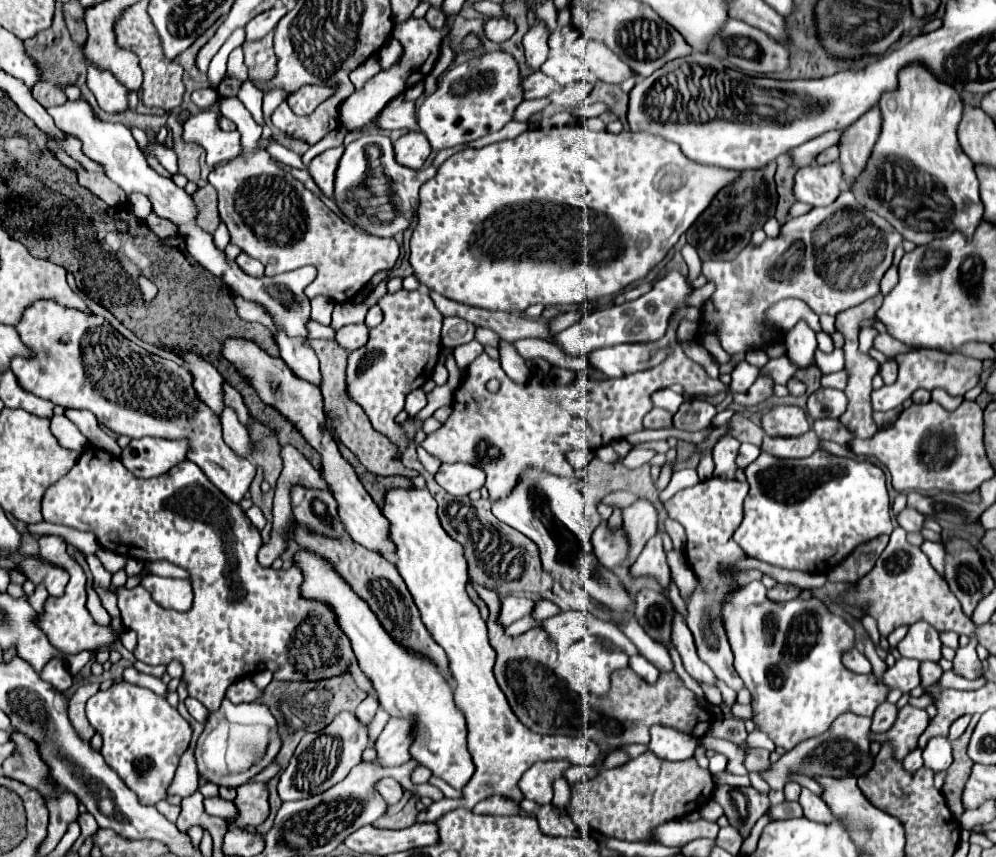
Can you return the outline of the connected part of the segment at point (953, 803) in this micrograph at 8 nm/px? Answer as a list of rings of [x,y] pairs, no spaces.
[[[974,714],[968,725],[968,730],[964,732],[964,736],[952,742],[954,762],[952,762],[952,766],[950,766],[948,772],[946,772],[944,786],[942,786],[942,794],[944,794],[944,798],[946,798],[948,808],[952,810],[952,814],[954,814],[956,818],[960,818],[960,814],[964,812],[962,802],[960,802],[960,794],[962,794],[962,788],[964,788],[968,776],[970,776],[970,768],[972,768],[972,764],[974,764],[974,762],[968,758],[966,748],[968,748],[968,740],[970,740],[972,731],[979,718],[980,714]]]

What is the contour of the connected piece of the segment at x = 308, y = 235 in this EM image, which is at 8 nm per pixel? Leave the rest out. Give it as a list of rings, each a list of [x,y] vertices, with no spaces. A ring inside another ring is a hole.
[[[250,112],[248,124],[236,124],[236,130],[242,136],[244,154],[216,166],[208,182],[218,190],[218,210],[230,230],[230,242],[260,260],[266,268],[266,276],[290,272],[300,266],[316,266],[318,274],[314,282],[306,286],[306,296],[310,300],[314,296],[326,296],[334,302],[348,302],[374,274],[394,268],[400,254],[396,240],[376,238],[342,222],[300,180],[276,166],[266,150],[258,150],[262,126]]]

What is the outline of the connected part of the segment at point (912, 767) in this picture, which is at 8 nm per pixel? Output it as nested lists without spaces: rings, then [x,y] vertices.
[[[920,748],[912,750],[912,752],[904,758],[902,768],[904,768],[906,772],[916,772],[918,768],[922,768],[922,750],[920,750]]]

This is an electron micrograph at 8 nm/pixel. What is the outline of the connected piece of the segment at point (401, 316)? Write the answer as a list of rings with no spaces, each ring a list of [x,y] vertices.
[[[402,288],[394,294],[382,296],[378,306],[384,312],[382,324],[370,330],[366,346],[348,354],[346,390],[348,396],[368,414],[374,430],[384,434],[398,448],[398,458],[402,458],[410,446],[410,438],[406,436],[406,430],[394,422],[394,418],[402,412],[406,394],[422,388],[434,372],[442,350],[440,328],[444,316],[436,310],[424,290],[410,292]]]

